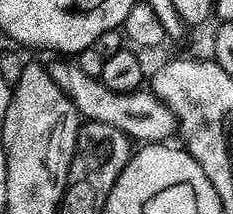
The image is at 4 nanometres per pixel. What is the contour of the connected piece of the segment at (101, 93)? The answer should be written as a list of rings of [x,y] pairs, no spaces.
[[[55,61],[49,67],[53,81],[71,99],[80,116],[88,123],[113,125],[118,131],[124,131],[127,138],[143,145],[163,145],[175,135],[177,118],[170,107],[156,94],[147,89],[140,89],[131,94],[119,94],[110,91],[102,79],[94,79],[83,72],[78,62]]]

